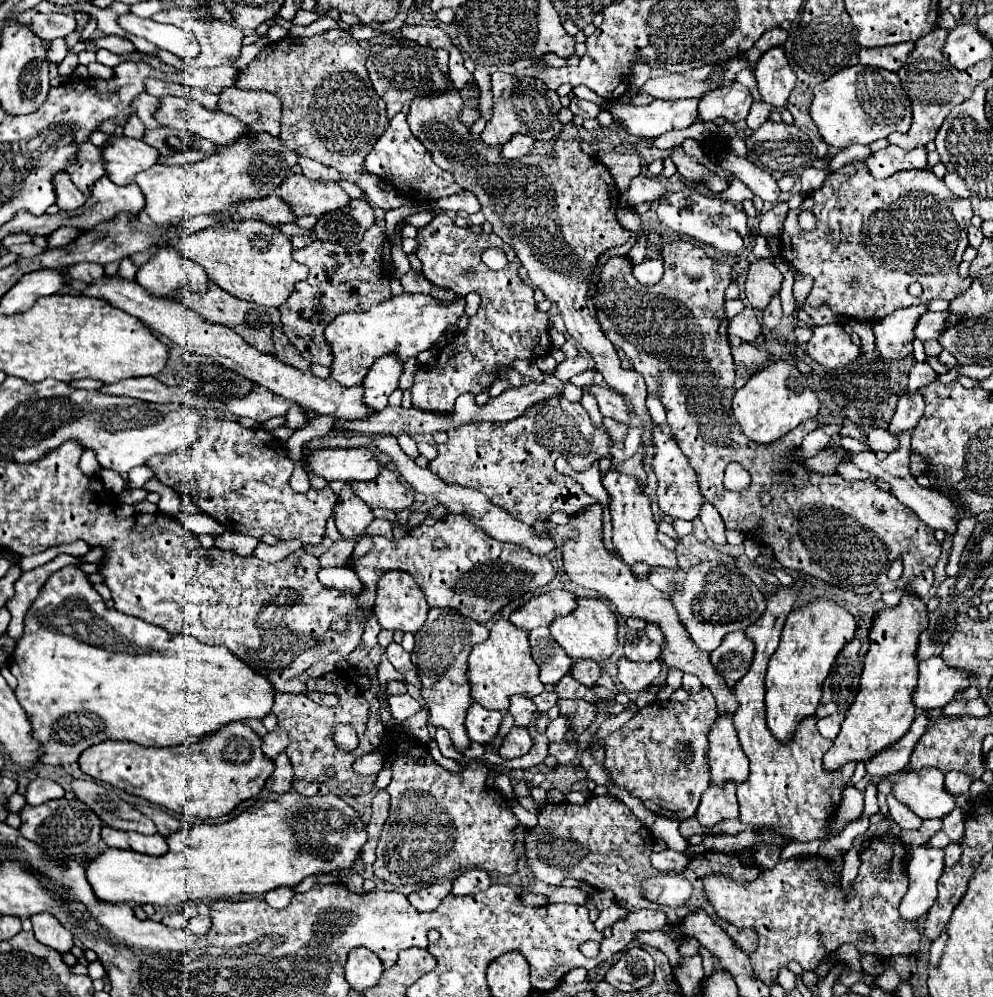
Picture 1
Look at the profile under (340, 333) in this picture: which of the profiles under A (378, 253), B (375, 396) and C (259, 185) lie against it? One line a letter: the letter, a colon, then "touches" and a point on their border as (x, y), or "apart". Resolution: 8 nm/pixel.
A: touches (339, 315)
B: touches (379, 357)
C: apart

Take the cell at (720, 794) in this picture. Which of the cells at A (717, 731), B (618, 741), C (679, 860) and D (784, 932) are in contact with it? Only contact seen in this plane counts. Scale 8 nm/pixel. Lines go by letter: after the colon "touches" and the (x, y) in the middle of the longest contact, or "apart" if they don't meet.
A: touches (724, 782)
B: touches (700, 798)
C: apart
D: apart

